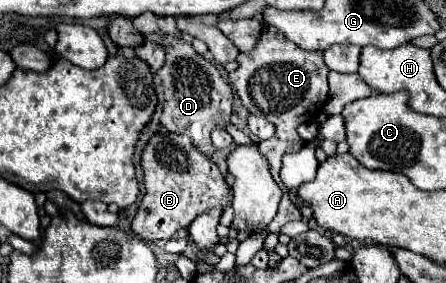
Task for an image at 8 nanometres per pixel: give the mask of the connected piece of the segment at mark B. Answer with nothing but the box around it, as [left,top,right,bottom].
[130,134,230,240]

